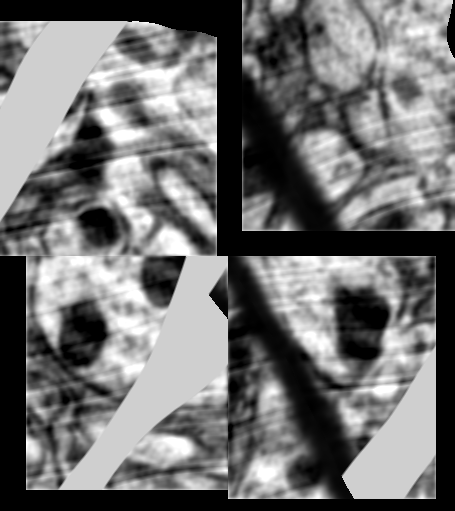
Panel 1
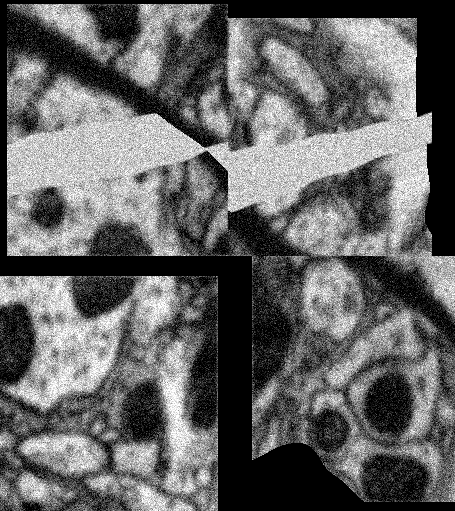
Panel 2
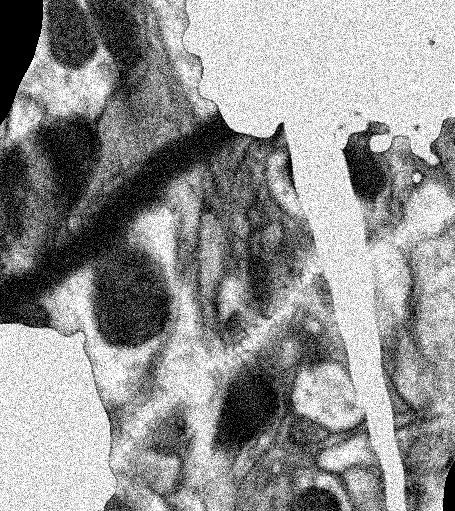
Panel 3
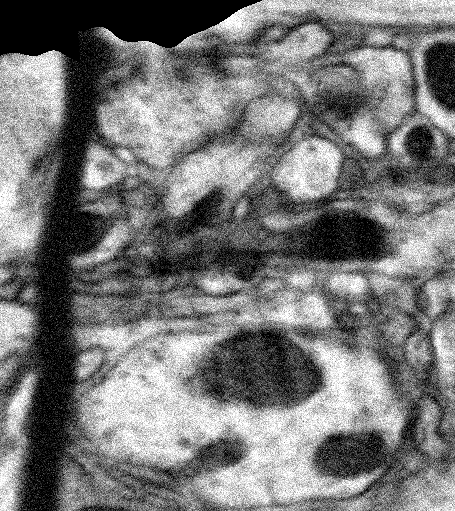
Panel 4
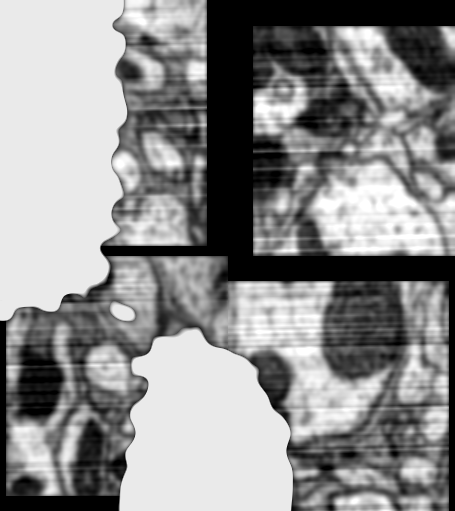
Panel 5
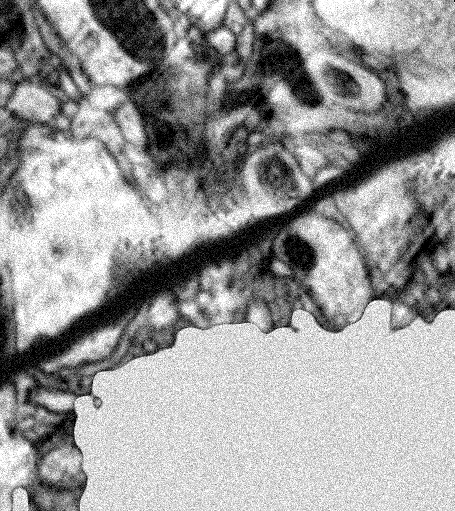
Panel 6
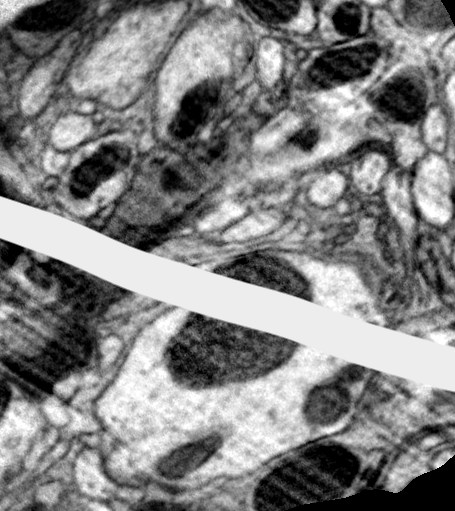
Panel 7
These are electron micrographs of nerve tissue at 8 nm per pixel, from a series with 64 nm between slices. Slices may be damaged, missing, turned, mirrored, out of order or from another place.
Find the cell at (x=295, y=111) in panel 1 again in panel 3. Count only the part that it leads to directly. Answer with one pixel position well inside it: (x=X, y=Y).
(x=291, y=352)

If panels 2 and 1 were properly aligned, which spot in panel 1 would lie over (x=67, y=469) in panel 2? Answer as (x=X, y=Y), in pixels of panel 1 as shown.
(x=162, y=467)

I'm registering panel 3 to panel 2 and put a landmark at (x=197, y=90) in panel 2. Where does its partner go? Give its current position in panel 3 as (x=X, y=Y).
(x=265, y=145)

